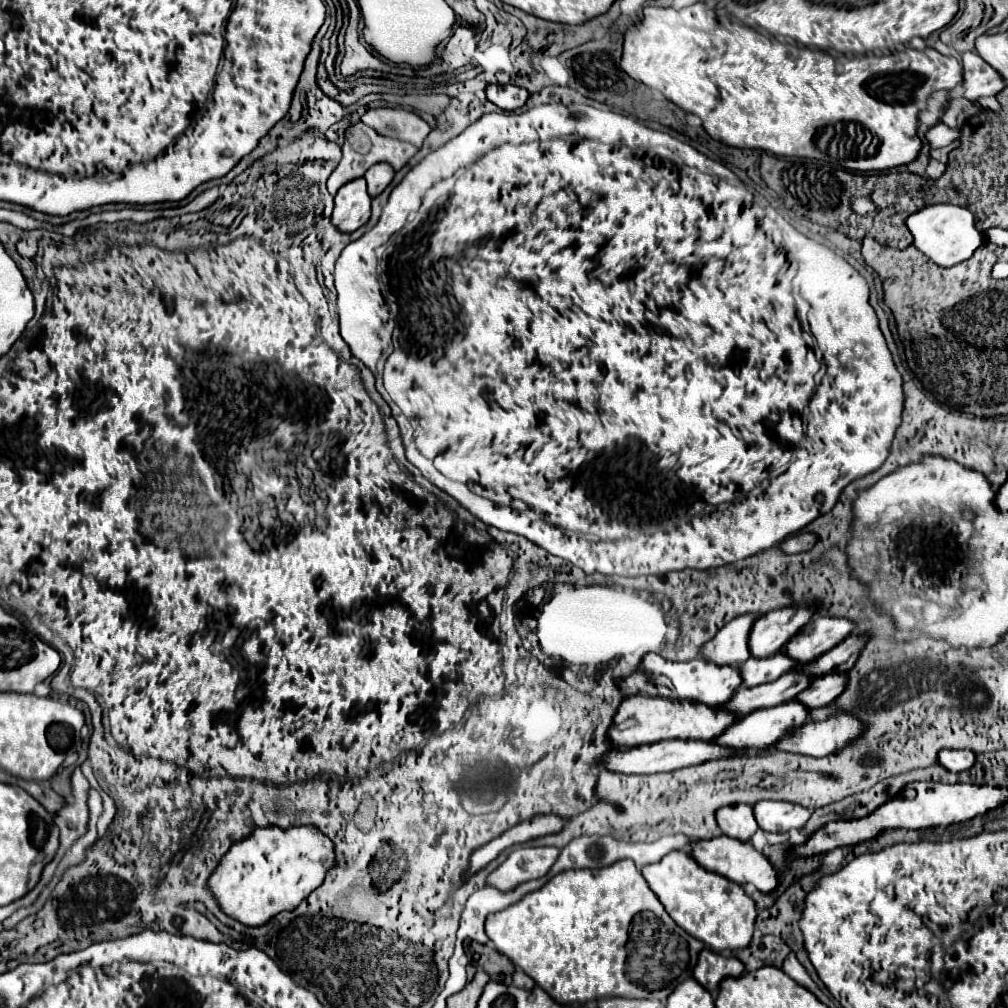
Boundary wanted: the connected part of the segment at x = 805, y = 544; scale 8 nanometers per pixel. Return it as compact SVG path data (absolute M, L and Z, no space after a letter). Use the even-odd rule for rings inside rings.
M799 533L799 535L793 535L793 537L785 539L783 543L779 543L779 547L785 553L803 553L803 551L809 551L817 543L817 539L819 537L813 533Z

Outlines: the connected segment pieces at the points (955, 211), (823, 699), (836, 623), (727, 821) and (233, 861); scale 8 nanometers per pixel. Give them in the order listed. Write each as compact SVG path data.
M941 203L941 205L923 207L921 211L909 215L907 227L915 237L913 245L941 267L951 267L969 259L975 253L975 249L985 241L985 237L975 229L975 219L971 211L957 205Z
M833 673L833 675L821 675L821 679L813 679L811 687L799 695L797 699L803 699L807 707L825 707L837 699L845 691L847 673Z
M817 615L787 643L787 655L797 659L799 663L811 663L823 653L831 651L843 639L847 639L853 629L855 623L851 619Z
M727 805L717 811L717 825L723 835L739 839L739 841L749 841L753 833L759 829L755 817L753 817L753 807L751 805Z
M257 827L221 859L209 879L209 889L227 915L257 927L279 911L295 909L303 897L323 883L323 875L333 863L333 843L315 827L293 827L287 831Z

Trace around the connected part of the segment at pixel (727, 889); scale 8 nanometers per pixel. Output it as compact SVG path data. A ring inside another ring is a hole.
M671 851L661 861L645 865L643 877L669 917L709 949L721 953L723 949L741 949L749 945L757 911L753 899L745 895L741 885L699 867L687 851Z

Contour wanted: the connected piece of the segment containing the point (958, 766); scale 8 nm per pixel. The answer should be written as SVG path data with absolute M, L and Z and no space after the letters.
M955 749L955 751L941 751L939 755L939 761L943 759L943 755L955 755L955 771L963 771L963 769L969 769L975 761L975 753L973 751L963 751L963 749Z

